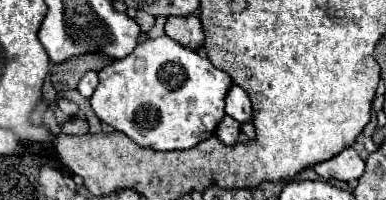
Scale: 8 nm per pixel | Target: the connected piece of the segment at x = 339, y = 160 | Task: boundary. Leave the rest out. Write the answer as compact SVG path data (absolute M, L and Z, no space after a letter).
M347 148L341 154L333 156L331 160L325 160L315 166L315 172L325 180L357 180L365 172L365 162L357 154L355 148Z

